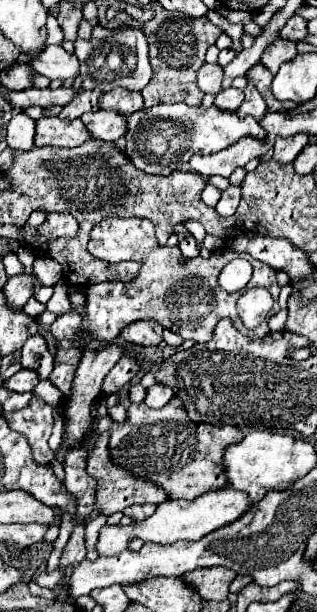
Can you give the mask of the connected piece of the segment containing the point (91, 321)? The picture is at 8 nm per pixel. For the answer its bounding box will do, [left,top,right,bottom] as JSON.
[86,218,270,342]

